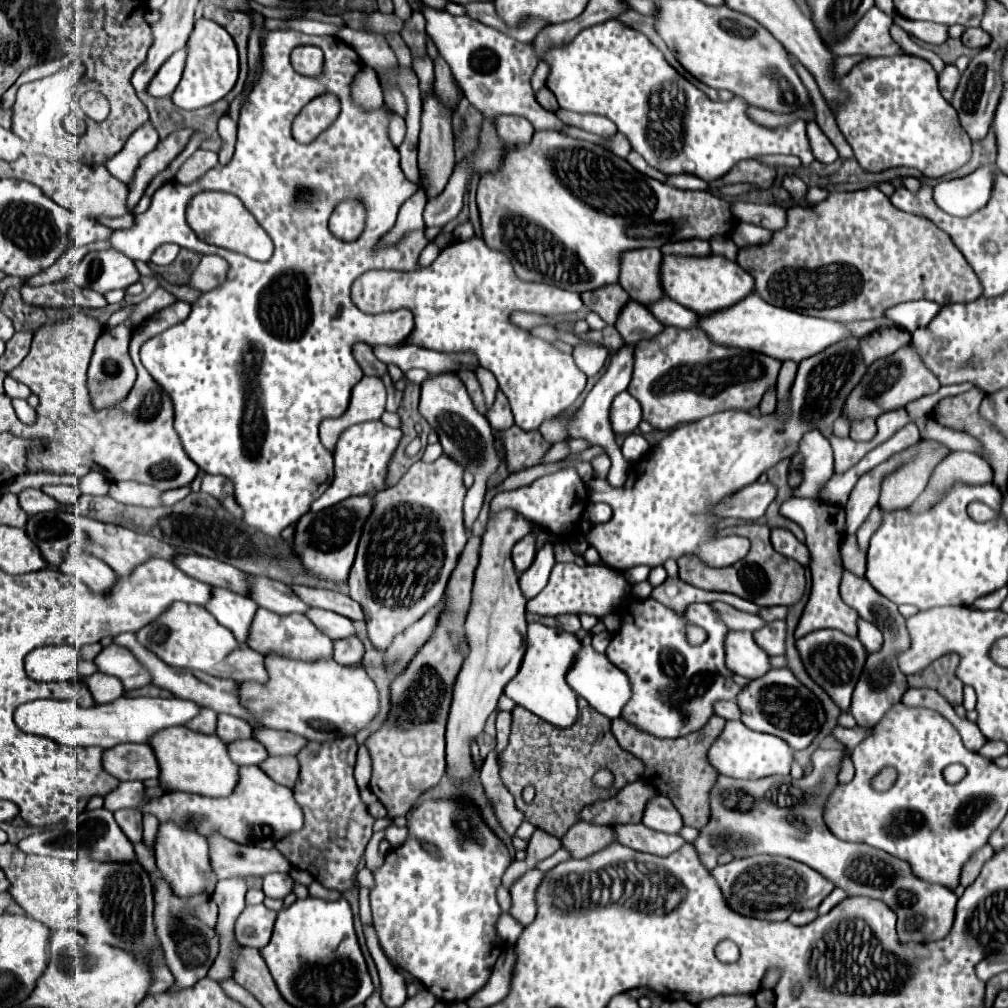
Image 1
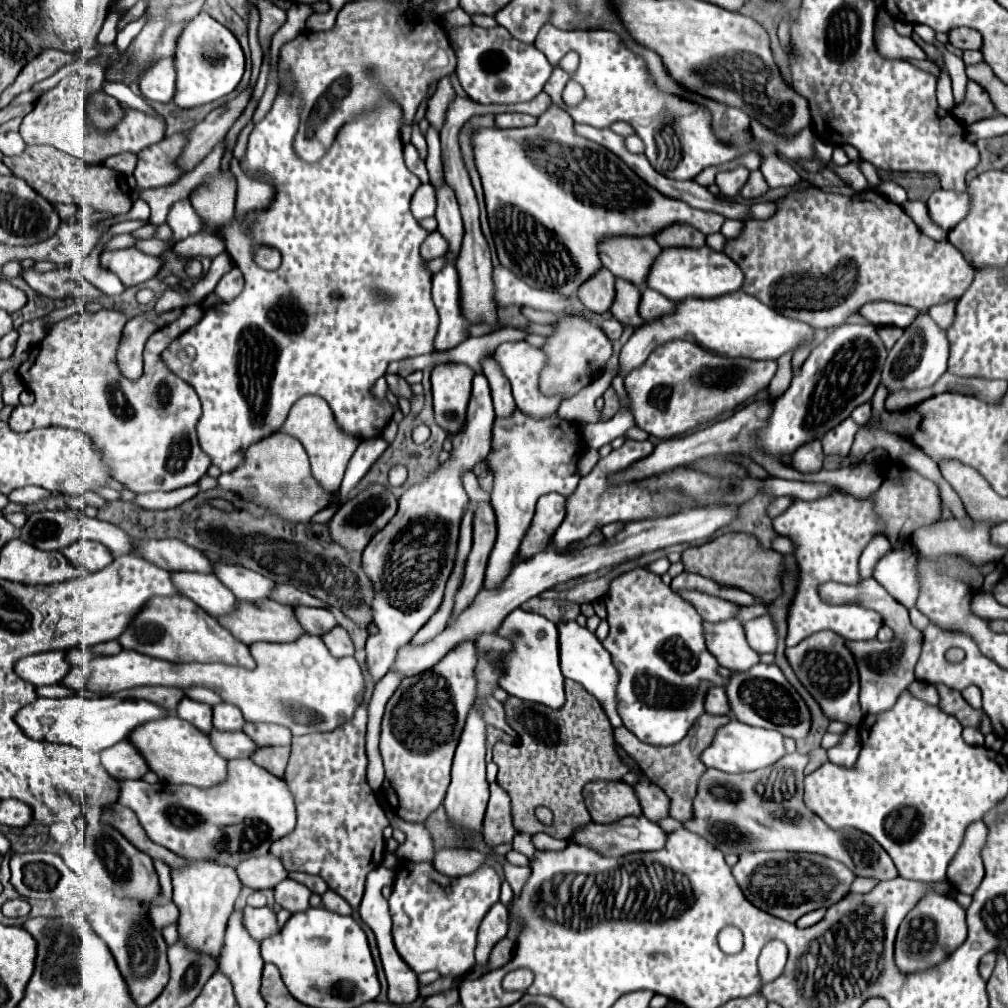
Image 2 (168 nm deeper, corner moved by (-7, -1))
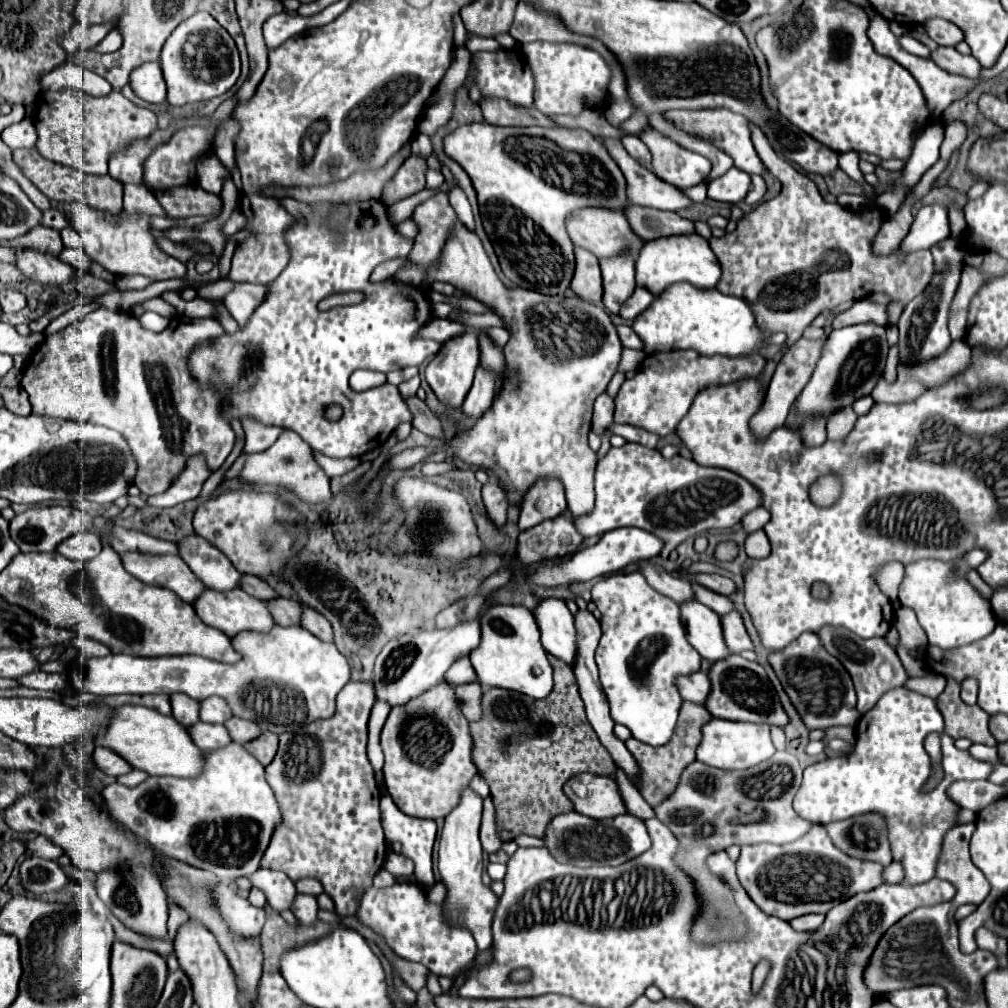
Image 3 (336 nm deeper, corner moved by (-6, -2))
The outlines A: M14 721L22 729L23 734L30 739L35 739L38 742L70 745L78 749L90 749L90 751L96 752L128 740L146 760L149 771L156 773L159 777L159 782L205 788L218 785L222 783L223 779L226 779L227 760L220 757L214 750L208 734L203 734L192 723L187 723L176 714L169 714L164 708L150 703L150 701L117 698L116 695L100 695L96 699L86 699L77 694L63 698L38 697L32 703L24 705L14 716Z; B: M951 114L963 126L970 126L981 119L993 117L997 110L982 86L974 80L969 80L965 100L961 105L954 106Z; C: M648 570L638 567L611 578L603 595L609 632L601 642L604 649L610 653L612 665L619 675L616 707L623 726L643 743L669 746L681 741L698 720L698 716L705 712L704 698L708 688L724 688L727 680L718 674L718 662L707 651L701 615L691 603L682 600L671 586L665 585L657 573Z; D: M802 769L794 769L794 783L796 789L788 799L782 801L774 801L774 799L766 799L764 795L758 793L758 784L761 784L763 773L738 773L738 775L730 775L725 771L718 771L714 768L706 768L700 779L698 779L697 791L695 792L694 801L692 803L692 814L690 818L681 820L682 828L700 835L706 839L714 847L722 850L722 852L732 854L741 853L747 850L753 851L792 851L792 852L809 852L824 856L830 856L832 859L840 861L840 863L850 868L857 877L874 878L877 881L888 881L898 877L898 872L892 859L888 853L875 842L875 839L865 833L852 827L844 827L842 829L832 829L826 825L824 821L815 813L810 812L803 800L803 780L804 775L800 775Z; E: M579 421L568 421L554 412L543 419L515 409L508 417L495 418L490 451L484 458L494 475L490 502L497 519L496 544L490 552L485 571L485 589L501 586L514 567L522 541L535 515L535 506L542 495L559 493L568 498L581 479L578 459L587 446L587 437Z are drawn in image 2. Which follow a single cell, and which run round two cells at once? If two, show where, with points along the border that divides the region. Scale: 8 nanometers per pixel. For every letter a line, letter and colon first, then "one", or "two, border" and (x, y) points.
A: two, border (169, 714), (136, 726), (129, 733), (127, 739)
B: one
C: one
D: one
E: one

